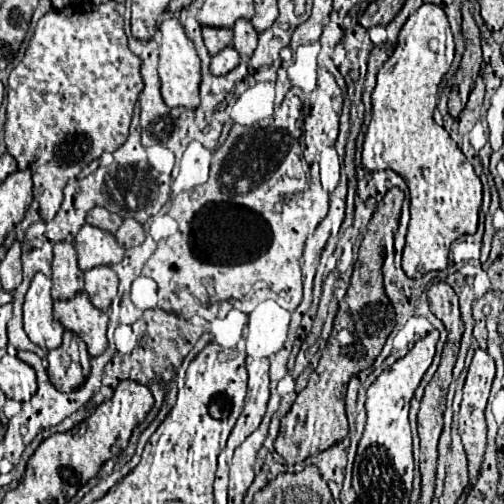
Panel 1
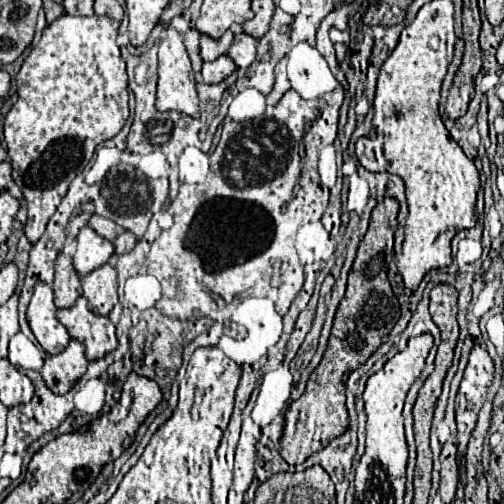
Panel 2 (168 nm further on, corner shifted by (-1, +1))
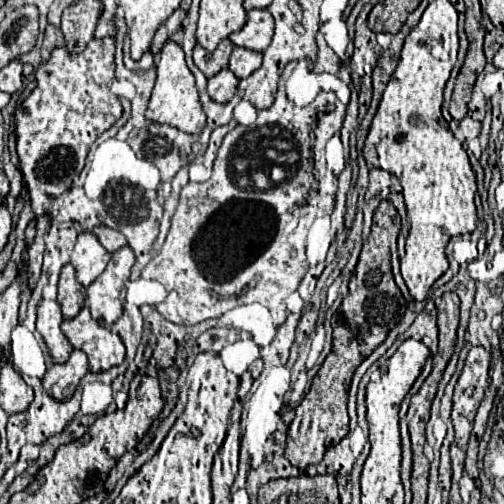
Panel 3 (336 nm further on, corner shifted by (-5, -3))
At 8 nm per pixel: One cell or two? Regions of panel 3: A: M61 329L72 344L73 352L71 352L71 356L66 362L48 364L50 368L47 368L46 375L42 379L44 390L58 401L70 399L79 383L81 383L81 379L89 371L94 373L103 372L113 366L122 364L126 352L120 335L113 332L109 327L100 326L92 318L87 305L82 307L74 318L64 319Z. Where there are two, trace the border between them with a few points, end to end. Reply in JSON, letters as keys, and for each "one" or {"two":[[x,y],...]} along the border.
{"A":{"two":[[73,349],[81,349],[85,353],[90,370]]}}

